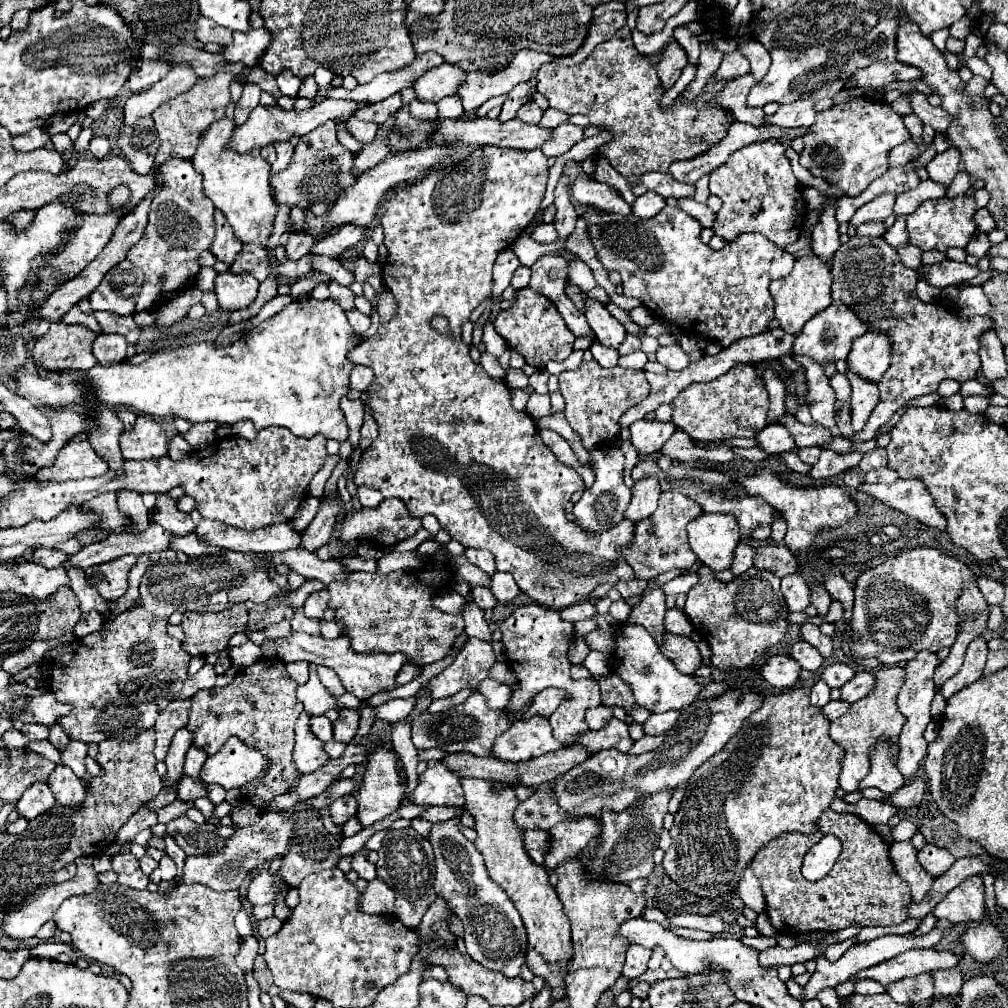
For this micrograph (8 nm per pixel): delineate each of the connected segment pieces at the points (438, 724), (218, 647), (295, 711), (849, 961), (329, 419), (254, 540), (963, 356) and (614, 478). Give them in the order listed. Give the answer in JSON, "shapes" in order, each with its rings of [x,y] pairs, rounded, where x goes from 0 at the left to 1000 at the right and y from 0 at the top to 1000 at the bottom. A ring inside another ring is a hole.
{"shapes":[[[[468,688],[460,697],[456,697],[456,701],[448,701],[437,709],[419,705],[407,715],[407,721],[409,721],[409,737],[413,739],[413,743],[438,743],[444,747],[462,745],[474,751],[486,751],[490,733],[506,721],[506,715],[498,705],[484,703],[476,688]]],[[[234,598],[234,602],[218,606],[218,608],[183,608],[181,622],[183,622],[185,634],[181,636],[181,644],[188,652],[202,652],[208,648],[218,648],[226,644],[226,636],[232,628],[244,626],[244,620],[246,620],[246,604],[240,598]]],[[[264,652],[248,662],[242,662],[242,666],[238,666],[228,680],[196,686],[190,691],[187,725],[192,727],[192,739],[200,741],[206,749],[212,749],[228,731],[236,731],[246,741],[254,741],[266,749],[266,757],[270,757],[270,761],[238,782],[242,789],[240,792],[258,805],[262,805],[274,789],[294,781],[294,775],[298,773],[290,753],[292,717],[302,705],[300,697],[294,693],[294,682],[296,680],[288,674],[282,656],[276,652]]],[[[927,920],[923,926],[913,928],[913,930],[909,930],[909,928],[877,928],[877,930],[871,930],[867,934],[863,934],[863,936],[847,938],[829,955],[821,955],[817,947],[812,947],[810,949],[810,963],[808,963],[806,971],[802,973],[802,977],[798,979],[798,987],[800,987],[800,991],[808,991],[815,981],[829,979],[829,977],[841,973],[843,969],[847,969],[855,961],[861,961],[861,959],[865,959],[869,955],[875,955],[875,953],[881,953],[881,951],[885,951],[885,949],[889,949],[889,947],[893,947],[901,941],[927,941],[933,932],[935,932],[935,922]]],[[[310,295],[290,299],[272,314],[258,320],[258,324],[244,330],[228,344],[212,344],[212,340],[194,340],[188,344],[177,344],[165,350],[157,350],[139,362],[115,360],[109,364],[93,362],[87,368],[62,368],[60,380],[42,376],[36,370],[32,358],[20,364],[18,374],[14,376],[18,392],[24,396],[44,398],[48,404],[69,404],[85,402],[81,394],[81,384],[91,384],[91,394],[99,402],[107,404],[131,404],[135,410],[149,414],[181,414],[188,420],[194,418],[214,418],[214,420],[236,420],[248,416],[258,428],[262,424],[274,422],[288,426],[294,434],[312,434],[321,432],[323,436],[343,438],[345,422],[337,408],[337,396],[345,390],[345,372],[349,360],[343,356],[343,350],[353,342],[349,336],[349,322],[343,316],[343,311],[329,297],[313,299]]],[[[200,515],[194,529],[206,541],[216,541],[236,549],[286,547],[294,545],[300,537],[300,529],[294,529],[286,519],[276,519],[274,523],[260,523],[254,527],[238,527],[218,517]]],[[[843,235],[841,241],[833,243],[833,249],[829,249],[829,257],[825,257],[825,297],[837,299],[859,322],[863,324],[875,324],[875,328],[885,336],[885,362],[871,378],[873,396],[869,406],[865,408],[861,420],[857,422],[857,428],[849,430],[845,434],[845,439],[857,439],[871,432],[873,424],[883,418],[883,414],[903,396],[929,390],[933,378],[937,376],[948,376],[952,380],[966,376],[970,368],[970,344],[972,344],[972,332],[978,326],[984,326],[984,318],[980,314],[964,314],[962,318],[954,318],[948,309],[942,309],[935,305],[933,301],[915,301],[909,293],[909,269],[895,263],[891,249],[883,245],[877,235]]],[[[550,410],[548,414],[536,416],[534,420],[536,426],[548,426],[552,430],[556,430],[565,443],[571,447],[575,459],[579,463],[585,463],[591,469],[591,479],[579,487],[577,495],[569,501],[567,509],[569,509],[569,519],[577,525],[577,527],[587,527],[587,529],[595,529],[595,527],[603,527],[603,523],[611,523],[611,519],[615,519],[619,515],[619,507],[625,499],[625,485],[619,481],[617,477],[617,467],[619,467],[619,451],[613,445],[591,445],[591,447],[581,447],[575,434],[563,424],[563,418],[560,416],[560,410]]]]}

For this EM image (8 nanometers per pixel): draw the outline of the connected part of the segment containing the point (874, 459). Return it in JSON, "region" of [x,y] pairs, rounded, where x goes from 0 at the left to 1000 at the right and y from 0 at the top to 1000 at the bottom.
{"region":[[[871,443],[871,445],[867,445],[867,447],[857,449],[857,453],[855,453],[855,457],[853,457],[851,463],[853,463],[855,469],[865,467],[865,465],[875,465],[875,463],[879,463],[879,445]]]}

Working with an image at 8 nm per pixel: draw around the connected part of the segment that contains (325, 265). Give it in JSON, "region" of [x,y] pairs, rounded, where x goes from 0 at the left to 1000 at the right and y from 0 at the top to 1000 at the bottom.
{"region":[[[312,255],[310,257],[310,265],[312,269],[317,269],[317,271],[323,271],[327,273],[331,279],[335,279],[337,283],[343,283],[347,285],[349,279],[351,279],[351,271],[343,265],[339,265],[333,257],[329,255]]]}

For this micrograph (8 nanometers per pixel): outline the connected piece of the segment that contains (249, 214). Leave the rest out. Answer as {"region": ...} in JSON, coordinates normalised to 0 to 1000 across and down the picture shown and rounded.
{"region":[[[220,116],[218,120],[210,122],[204,130],[200,130],[198,144],[190,156],[190,164],[194,170],[202,174],[202,189],[212,199],[214,207],[222,211],[226,221],[230,223],[232,231],[240,237],[242,243],[258,241],[264,243],[272,215],[274,215],[274,201],[268,191],[268,162],[258,156],[258,148],[250,148],[246,152],[234,152],[226,148],[230,132],[234,128],[232,118]]]}

